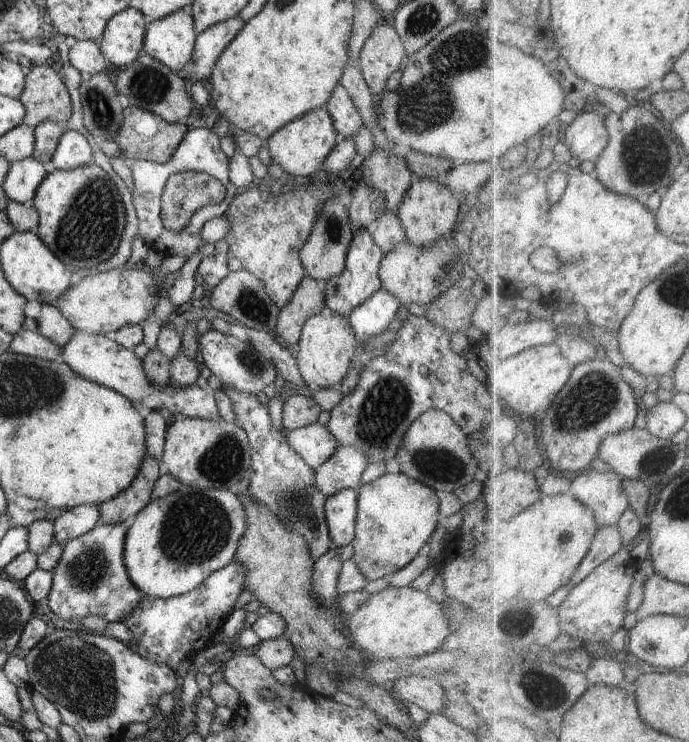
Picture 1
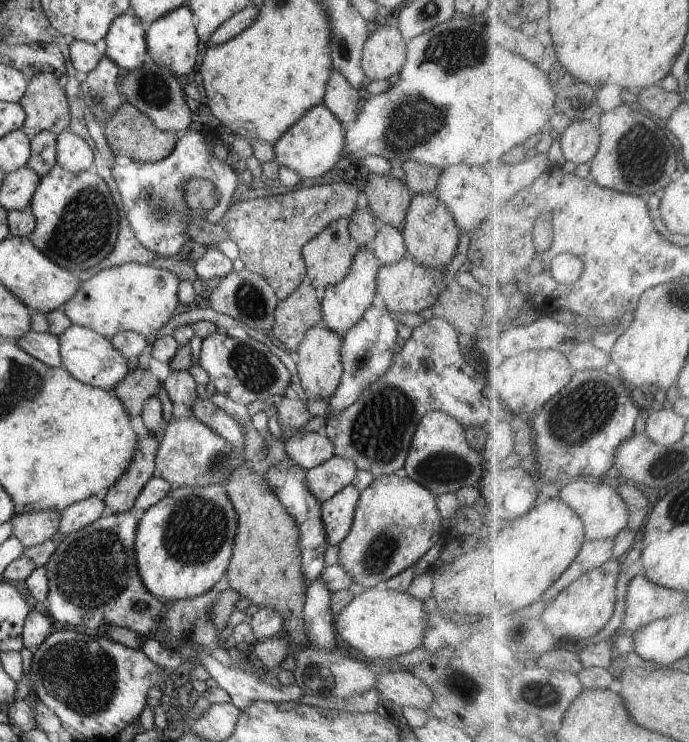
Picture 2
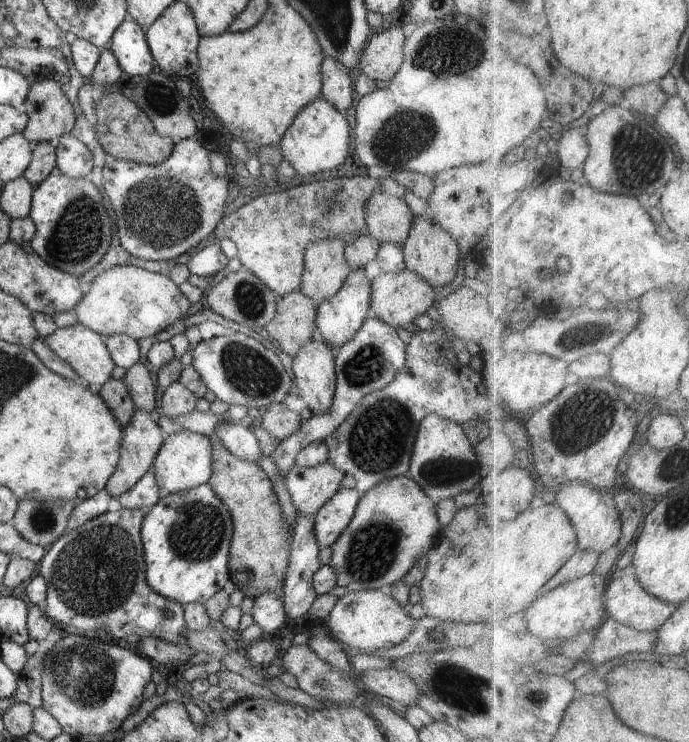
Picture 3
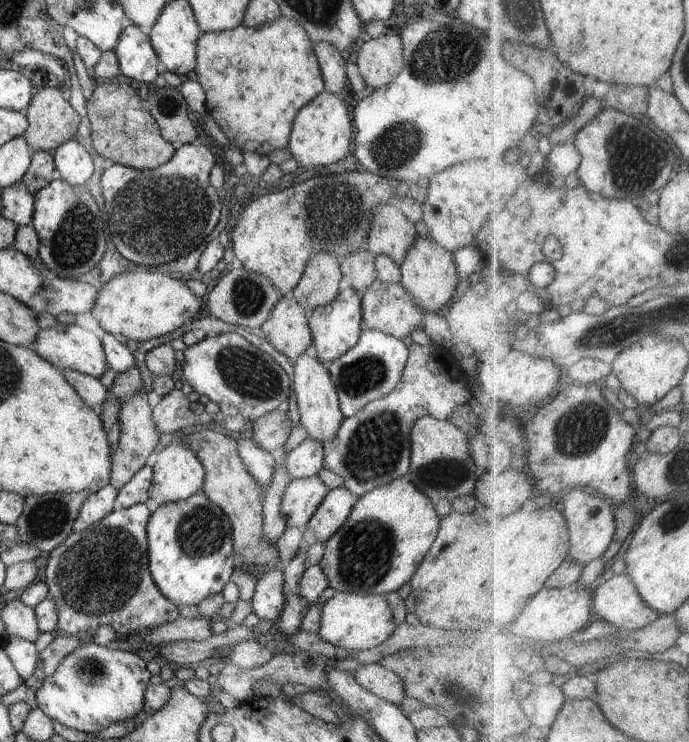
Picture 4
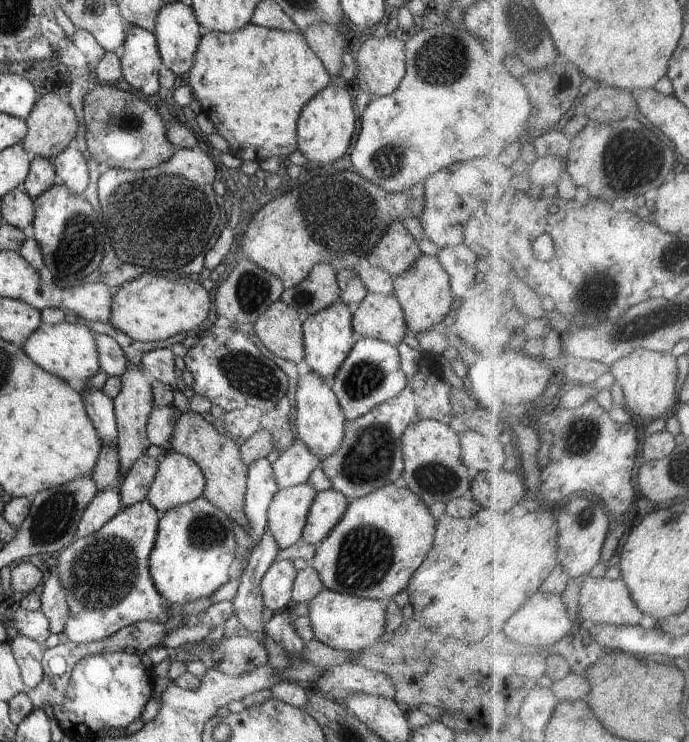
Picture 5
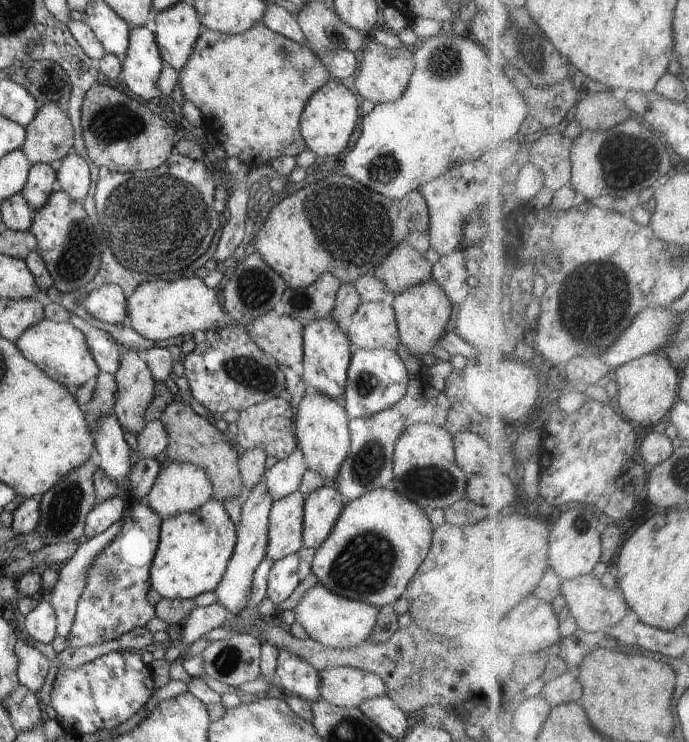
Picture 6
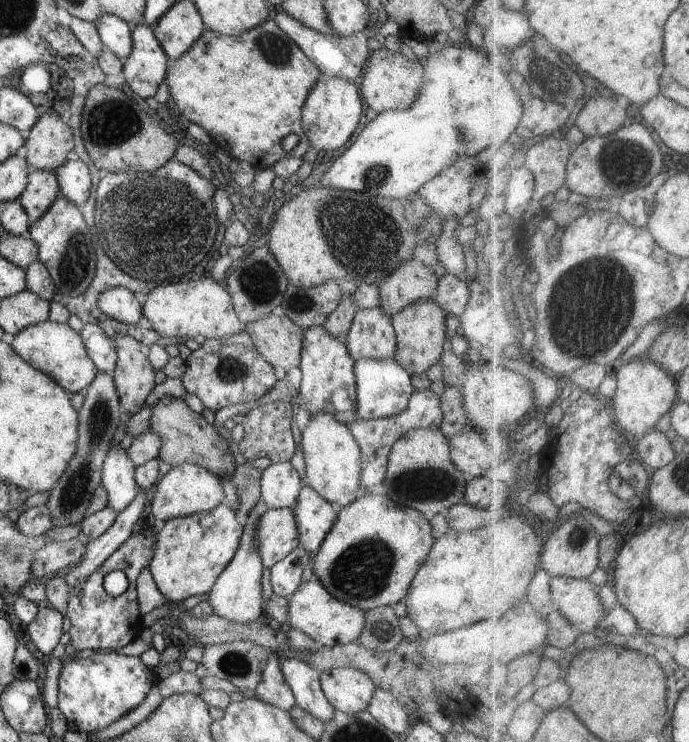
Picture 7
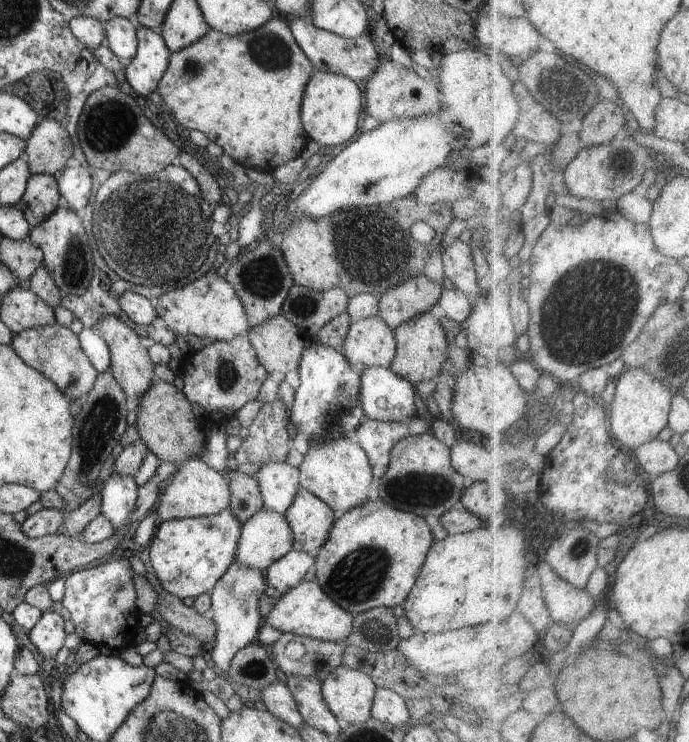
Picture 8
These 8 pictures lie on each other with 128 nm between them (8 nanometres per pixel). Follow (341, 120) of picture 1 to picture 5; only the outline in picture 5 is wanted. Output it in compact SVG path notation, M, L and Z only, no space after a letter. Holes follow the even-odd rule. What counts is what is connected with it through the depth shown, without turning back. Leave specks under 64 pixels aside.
M324 24L310 26L310 28L302 30L302 34L314 54L324 64L328 74L332 78L338 76L340 68L342 68L342 53L345 45L349 42L348 35L338 30L336 26L328 26L328 24L326 26Z

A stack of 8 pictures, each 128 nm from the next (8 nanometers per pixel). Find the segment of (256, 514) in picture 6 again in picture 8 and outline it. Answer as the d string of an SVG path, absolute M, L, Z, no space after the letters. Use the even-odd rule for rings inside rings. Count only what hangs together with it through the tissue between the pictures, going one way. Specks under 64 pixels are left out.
M233 563L210 592L209 616L216 628L216 640L210 656L220 675L228 675L229 665L234 656L258 638L264 620L260 615L258 602L267 588L264 572L244 569Z

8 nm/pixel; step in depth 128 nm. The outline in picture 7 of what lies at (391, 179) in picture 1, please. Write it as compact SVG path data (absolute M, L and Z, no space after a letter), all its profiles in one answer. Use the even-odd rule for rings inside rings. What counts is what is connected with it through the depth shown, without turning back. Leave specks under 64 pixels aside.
M416 257L410 258L410 260L404 260L402 264L390 272L384 280L378 282L377 287L380 293L380 307L388 316L392 316L396 312L400 312L402 308L406 308L408 304L414 304L418 300L428 300L434 296L436 292L436 286L438 286L438 277L430 266L426 266L422 261Z

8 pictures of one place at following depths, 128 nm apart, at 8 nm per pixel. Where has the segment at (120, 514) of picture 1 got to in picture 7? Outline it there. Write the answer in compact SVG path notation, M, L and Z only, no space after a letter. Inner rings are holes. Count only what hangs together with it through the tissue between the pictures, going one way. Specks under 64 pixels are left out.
M118 334L115 338L117 361L111 374L123 412L133 416L141 409L156 386L155 370L150 366L146 349L137 340Z

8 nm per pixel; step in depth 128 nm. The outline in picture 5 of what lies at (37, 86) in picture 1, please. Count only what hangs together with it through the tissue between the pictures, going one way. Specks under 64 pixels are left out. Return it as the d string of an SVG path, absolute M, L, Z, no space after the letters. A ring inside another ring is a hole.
M43 93L37 100L32 112L25 118L28 126L26 136L21 140L24 150L33 157L52 158L60 154L69 145L74 144L79 129L77 116L57 93Z

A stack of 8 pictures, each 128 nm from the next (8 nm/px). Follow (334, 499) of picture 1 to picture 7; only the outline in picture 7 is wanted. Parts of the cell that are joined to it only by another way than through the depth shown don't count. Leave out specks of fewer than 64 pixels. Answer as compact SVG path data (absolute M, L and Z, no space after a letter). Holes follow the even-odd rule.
M303 486L292 507L298 528L298 542L306 552L317 553L336 520L336 506L314 488Z

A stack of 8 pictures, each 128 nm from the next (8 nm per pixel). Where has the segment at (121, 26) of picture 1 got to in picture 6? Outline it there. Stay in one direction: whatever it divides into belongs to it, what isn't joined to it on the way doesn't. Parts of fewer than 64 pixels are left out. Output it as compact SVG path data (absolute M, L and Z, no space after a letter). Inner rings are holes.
M131 27L127 57L121 61L122 82L128 90L142 100L162 96L157 82L165 65L154 33L146 27Z

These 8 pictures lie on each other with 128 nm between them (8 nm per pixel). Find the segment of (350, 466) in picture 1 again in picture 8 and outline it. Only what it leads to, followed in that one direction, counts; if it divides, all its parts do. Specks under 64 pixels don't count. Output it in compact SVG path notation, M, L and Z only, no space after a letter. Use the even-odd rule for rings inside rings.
M261 509L245 524L241 524L237 550L234 556L236 565L244 569L265 572L276 560L293 550L293 535L283 514Z

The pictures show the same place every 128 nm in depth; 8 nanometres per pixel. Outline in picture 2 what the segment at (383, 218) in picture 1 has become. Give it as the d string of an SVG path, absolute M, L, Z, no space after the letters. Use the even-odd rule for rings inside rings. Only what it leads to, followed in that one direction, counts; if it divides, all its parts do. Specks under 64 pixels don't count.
M386 222L380 224L378 234L369 247L382 265L396 264L408 255L402 232Z

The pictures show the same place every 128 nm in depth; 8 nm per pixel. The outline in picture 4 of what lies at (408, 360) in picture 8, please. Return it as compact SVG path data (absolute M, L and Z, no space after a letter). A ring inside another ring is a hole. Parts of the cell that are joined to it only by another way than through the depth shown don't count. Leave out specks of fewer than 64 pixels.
M418 236L415 244L408 250L407 256L399 265L401 280L399 284L409 293L414 305L421 312L434 314L446 305L459 284L459 277L452 261L452 254L433 239Z

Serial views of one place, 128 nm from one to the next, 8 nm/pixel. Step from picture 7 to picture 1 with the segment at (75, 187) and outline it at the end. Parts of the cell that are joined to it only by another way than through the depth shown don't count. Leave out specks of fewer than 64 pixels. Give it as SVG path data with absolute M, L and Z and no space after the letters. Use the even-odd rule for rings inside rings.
M67 129L60 137L52 155L52 164L56 169L66 171L93 163L93 154L84 135L76 130Z

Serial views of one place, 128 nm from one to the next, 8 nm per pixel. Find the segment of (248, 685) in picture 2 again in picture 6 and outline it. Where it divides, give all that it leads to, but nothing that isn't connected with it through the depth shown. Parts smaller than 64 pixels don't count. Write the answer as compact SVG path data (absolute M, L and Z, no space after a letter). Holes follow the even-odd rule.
M137 504L122 520L118 534L94 556L88 568L86 584L74 614L72 628L68 634L74 648L98 646L122 636L130 629L142 628L156 616L155 606L148 602L150 592L149 570L159 543L162 520L150 506Z

